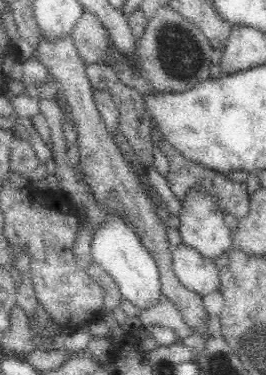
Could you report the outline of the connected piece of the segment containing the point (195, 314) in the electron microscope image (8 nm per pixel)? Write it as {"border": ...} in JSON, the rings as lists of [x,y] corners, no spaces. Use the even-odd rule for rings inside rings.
{"border":[[[71,37],[43,38],[37,57],[49,74],[53,75],[58,85],[58,97],[61,101],[63,113],[72,121],[77,132],[78,160],[70,166],[76,175],[82,175],[87,189],[98,203],[108,205],[112,211],[120,211],[130,217],[132,225],[140,233],[144,246],[148,248],[156,261],[160,273],[160,288],[165,297],[168,297],[181,312],[184,322],[206,341],[217,333],[211,333],[209,325],[213,324],[213,317],[203,305],[203,295],[189,291],[176,276],[172,266],[171,244],[168,240],[167,225],[161,221],[156,212],[155,205],[142,188],[134,168],[125,161],[122,151],[119,150],[114,137],[109,133],[103,123],[99,110],[93,100],[93,88],[86,74],[86,63],[80,58]],[[110,195],[110,200],[107,198]]]}

